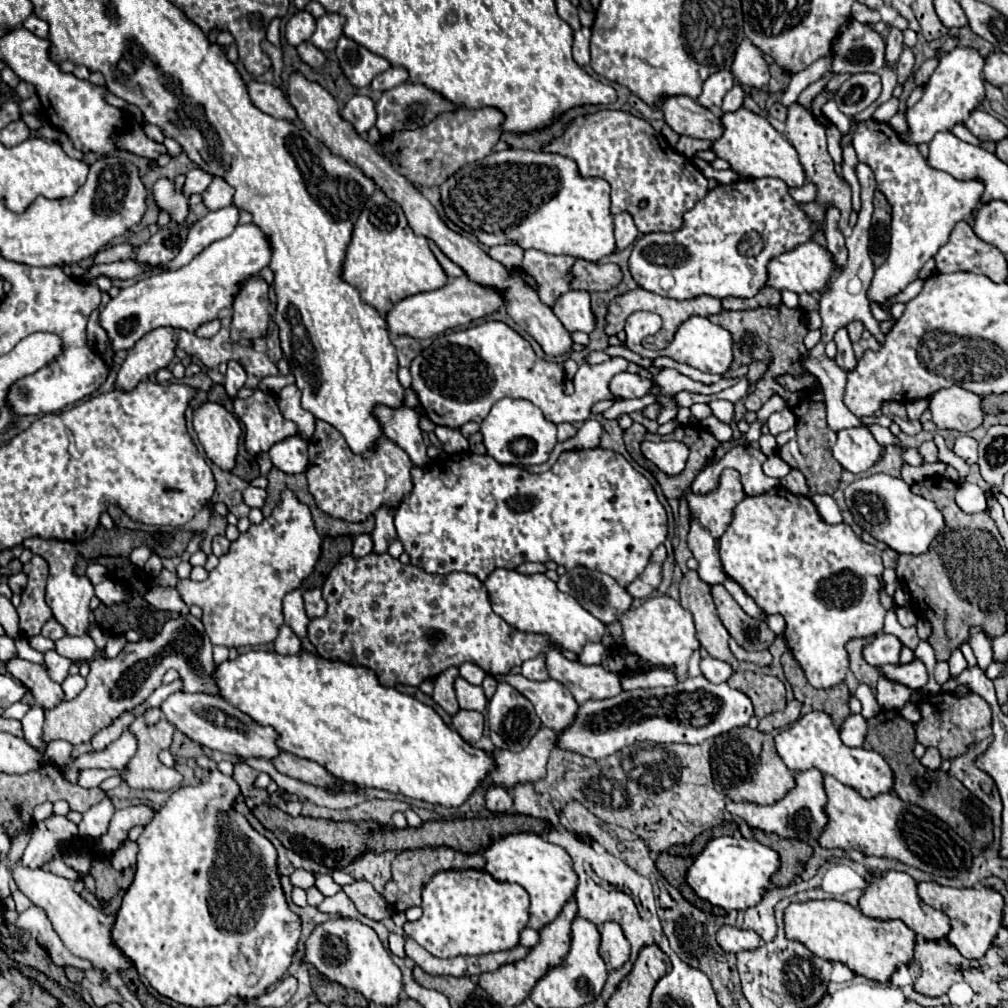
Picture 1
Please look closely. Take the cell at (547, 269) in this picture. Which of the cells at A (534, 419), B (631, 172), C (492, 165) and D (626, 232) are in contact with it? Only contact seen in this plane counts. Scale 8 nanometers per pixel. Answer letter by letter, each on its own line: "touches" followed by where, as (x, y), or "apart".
A: apart
B: apart
C: touches (550, 253)
D: apart

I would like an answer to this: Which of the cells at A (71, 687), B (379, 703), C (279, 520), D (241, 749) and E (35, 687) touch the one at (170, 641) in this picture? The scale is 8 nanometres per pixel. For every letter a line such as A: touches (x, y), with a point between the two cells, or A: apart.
A: touches (79, 693)
B: touches (215, 680)
C: touches (205, 633)
D: touches (199, 692)
E: touches (54, 707)

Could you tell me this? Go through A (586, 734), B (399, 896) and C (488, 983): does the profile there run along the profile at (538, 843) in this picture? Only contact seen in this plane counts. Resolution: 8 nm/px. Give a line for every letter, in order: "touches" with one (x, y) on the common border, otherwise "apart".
A: apart
B: touches (485, 858)
C: touches (557, 915)

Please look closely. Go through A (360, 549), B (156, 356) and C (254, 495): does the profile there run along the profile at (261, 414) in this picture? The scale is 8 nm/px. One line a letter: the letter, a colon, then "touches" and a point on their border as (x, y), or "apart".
A: apart
B: apart
C: apart

